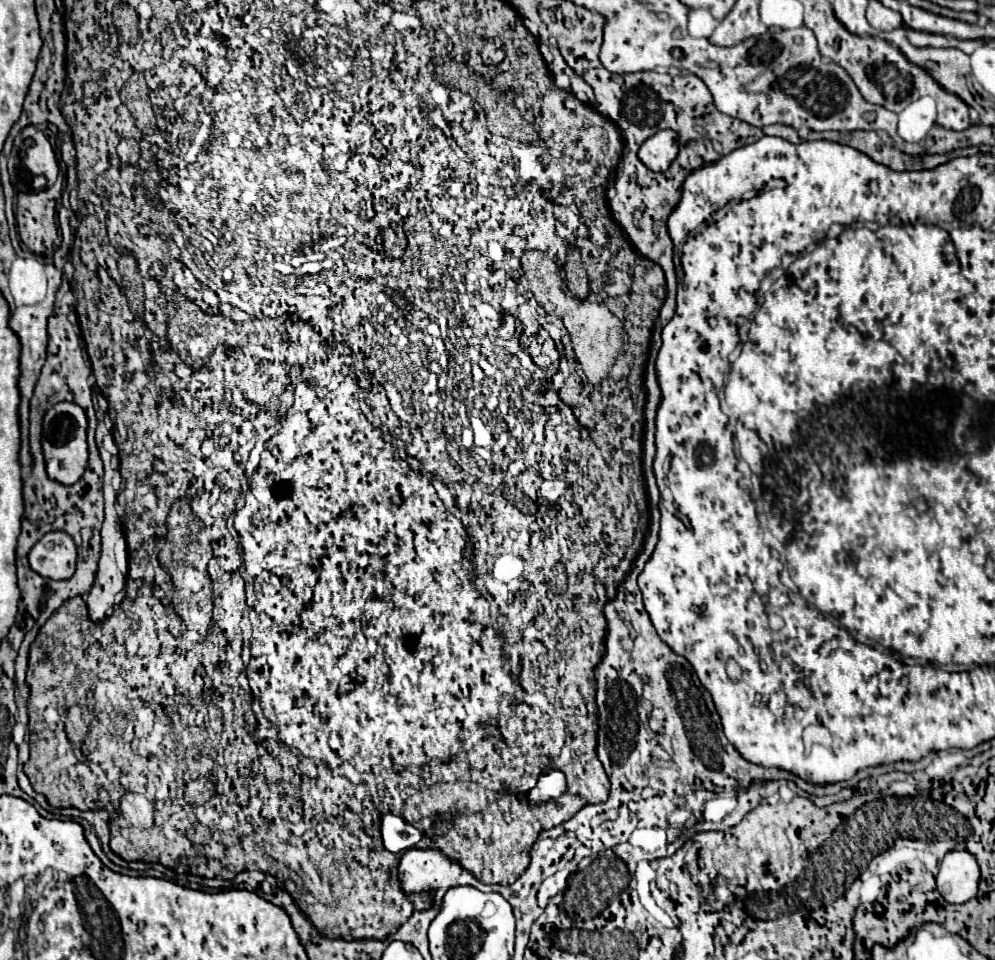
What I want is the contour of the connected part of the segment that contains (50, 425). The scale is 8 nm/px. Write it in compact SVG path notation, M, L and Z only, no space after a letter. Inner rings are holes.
M57 403L43 419L43 453L47 463L47 473L51 479L73 485L81 479L87 467L87 415L77 403Z

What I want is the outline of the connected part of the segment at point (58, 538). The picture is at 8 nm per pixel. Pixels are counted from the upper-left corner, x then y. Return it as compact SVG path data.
M51 531L41 537L31 553L29 563L35 573L47 579L69 579L75 573L77 547L65 531Z

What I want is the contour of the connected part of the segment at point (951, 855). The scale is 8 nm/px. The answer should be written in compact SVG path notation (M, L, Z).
M949 851L937 871L937 891L949 903L967 903L977 895L979 865L967 851Z

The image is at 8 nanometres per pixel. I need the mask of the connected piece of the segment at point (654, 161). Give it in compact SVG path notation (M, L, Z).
M667 129L659 131L653 137L649 137L641 149L639 149L639 159L651 169L651 171L667 171L669 165L677 157L677 133Z

